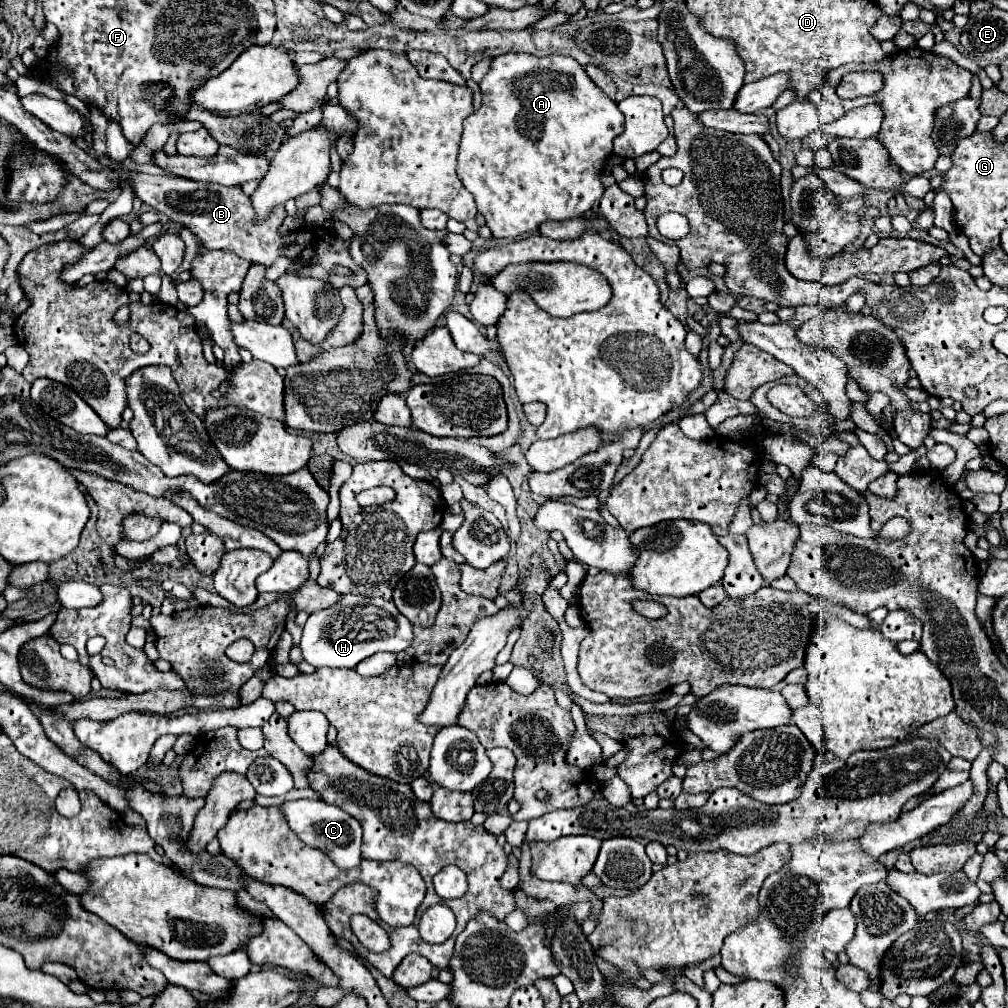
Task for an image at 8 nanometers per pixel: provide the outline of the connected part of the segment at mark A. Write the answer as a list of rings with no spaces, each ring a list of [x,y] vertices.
[[[501,54],[493,60],[489,72],[485,74],[485,78],[479,84],[481,88],[481,108],[475,110],[471,116],[465,118],[463,122],[463,136],[461,136],[461,144],[459,144],[459,154],[457,154],[457,176],[463,182],[463,186],[475,196],[477,202],[477,210],[485,216],[487,226],[491,228],[495,238],[521,238],[527,232],[537,230],[543,222],[547,220],[567,220],[567,218],[577,218],[583,216],[585,212],[591,210],[593,202],[603,196],[605,188],[601,184],[601,174],[605,168],[607,158],[613,152],[613,138],[619,136],[623,132],[623,114],[617,108],[617,102],[611,102],[609,96],[599,90],[593,80],[587,76],[585,68],[571,56],[561,56],[561,54],[553,54],[553,56],[531,56],[531,54]]]

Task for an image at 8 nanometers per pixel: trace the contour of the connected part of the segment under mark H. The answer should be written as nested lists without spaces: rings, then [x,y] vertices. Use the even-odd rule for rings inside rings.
[[[343,594],[331,608],[313,612],[303,626],[301,652],[303,660],[315,668],[355,668],[375,652],[403,652],[413,640],[411,622],[397,612],[393,602],[383,598],[365,598]]]

